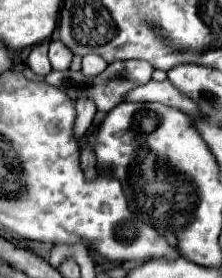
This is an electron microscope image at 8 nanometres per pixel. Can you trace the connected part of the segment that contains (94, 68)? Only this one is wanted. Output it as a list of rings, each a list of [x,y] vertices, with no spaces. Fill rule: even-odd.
[[[89,54],[89,56],[83,56],[83,68],[81,68],[81,72],[85,76],[95,76],[95,74],[101,74],[101,70],[105,70],[105,66],[107,66],[107,62],[101,56]]]

